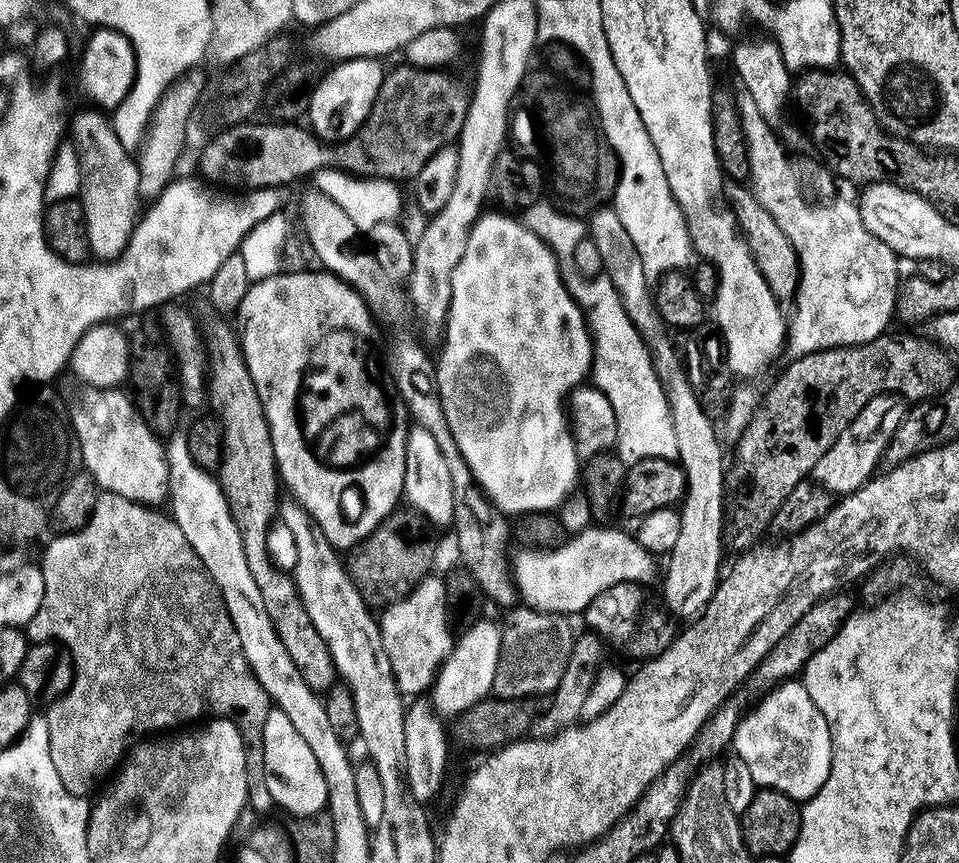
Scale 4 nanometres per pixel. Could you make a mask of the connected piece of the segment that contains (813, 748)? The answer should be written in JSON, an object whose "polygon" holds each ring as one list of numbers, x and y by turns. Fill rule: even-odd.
{"polygon":[[800,682,782,683,769,691,760,701,761,704,756,704,738,725,734,751,736,750,741,762,748,767,757,789,780,792,797,802,815,799,826,786,832,773,832,735,826,718,818,710,818,706,814,706,810,694]]}

